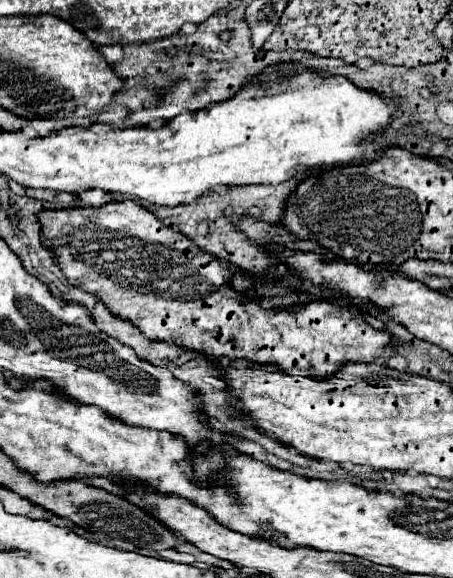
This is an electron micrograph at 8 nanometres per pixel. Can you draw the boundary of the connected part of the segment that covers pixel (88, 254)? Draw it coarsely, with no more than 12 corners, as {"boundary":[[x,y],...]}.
{"boundary":[[134,200],[42,210],[70,284],[150,340],[328,378],[356,308],[262,308]]}

